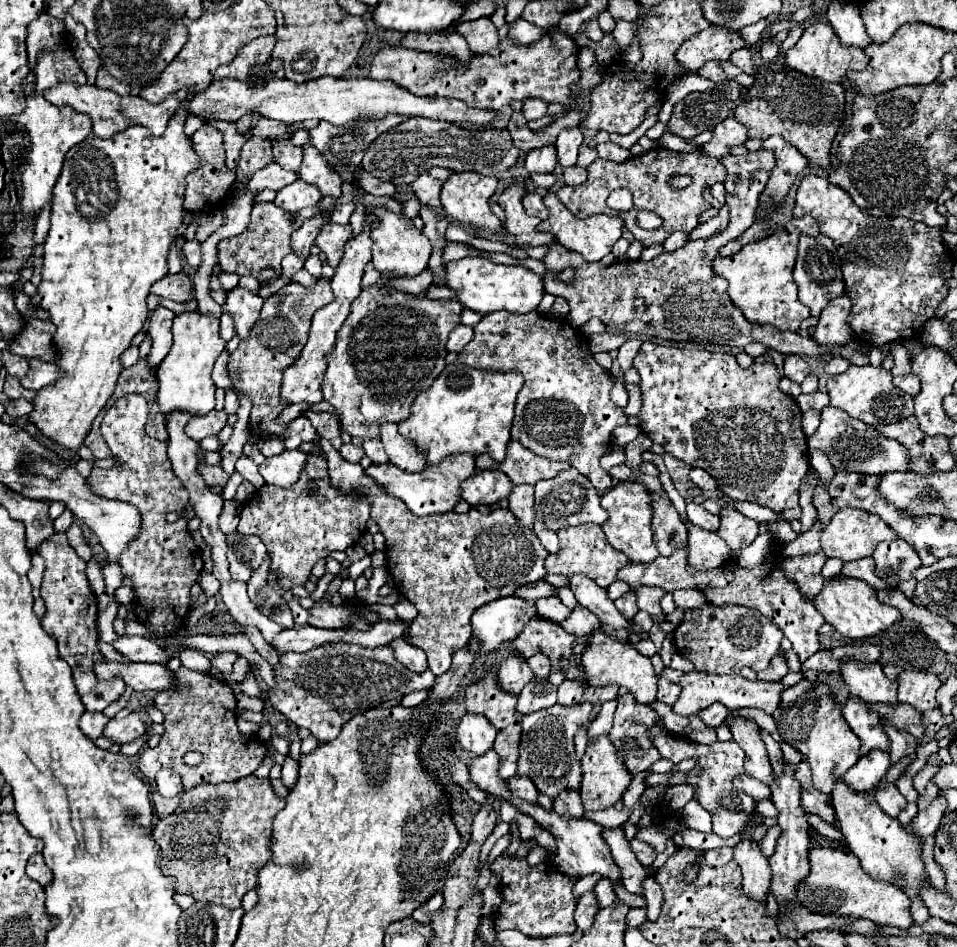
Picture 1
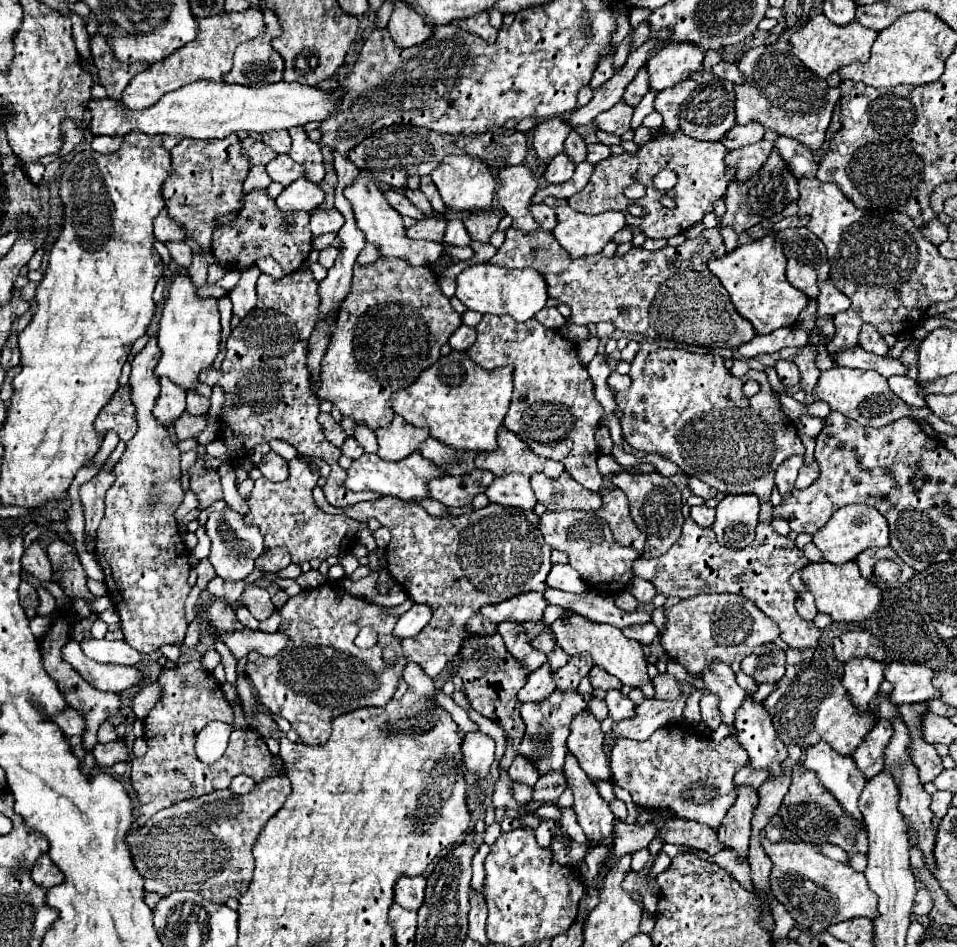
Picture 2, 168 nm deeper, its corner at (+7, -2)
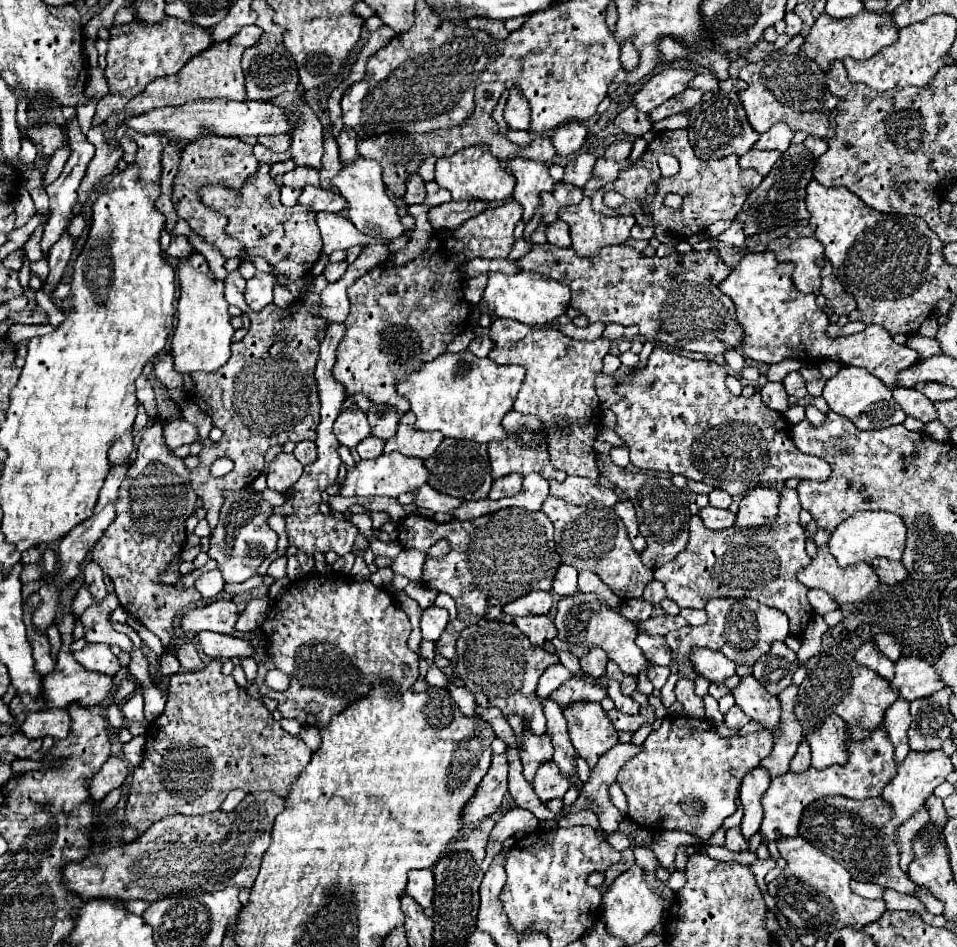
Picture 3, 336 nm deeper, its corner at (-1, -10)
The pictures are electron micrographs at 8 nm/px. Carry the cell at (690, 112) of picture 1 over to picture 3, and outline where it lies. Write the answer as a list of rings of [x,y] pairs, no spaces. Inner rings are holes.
[[[718,90],[718,92],[706,92],[702,96],[702,102],[690,110],[688,136],[696,154],[706,160],[706,158],[722,158],[728,154],[742,156],[752,148],[752,144],[758,140],[760,134],[754,132],[752,126],[748,124],[738,94],[736,92],[722,94],[722,90]]]

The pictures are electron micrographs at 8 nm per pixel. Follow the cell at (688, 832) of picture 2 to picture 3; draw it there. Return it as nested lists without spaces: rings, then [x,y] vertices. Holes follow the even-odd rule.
[[[730,828],[726,832],[726,842],[724,846],[732,852],[746,852],[748,850],[748,842],[744,840],[744,836],[740,834],[740,828]]]

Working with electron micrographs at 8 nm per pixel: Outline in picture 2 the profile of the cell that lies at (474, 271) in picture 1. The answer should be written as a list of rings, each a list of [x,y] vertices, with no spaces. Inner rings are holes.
[[[474,264],[464,268],[458,274],[456,296],[468,310],[476,310],[480,314],[510,314],[516,322],[526,322],[534,318],[548,302],[548,284],[542,274],[534,268],[510,270],[494,264]]]

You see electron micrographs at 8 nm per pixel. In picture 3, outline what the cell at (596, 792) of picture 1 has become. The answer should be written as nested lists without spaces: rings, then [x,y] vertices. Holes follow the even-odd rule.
[[[576,702],[566,708],[564,716],[568,720],[570,740],[578,756],[594,768],[600,756],[618,742],[612,722],[596,702]]]

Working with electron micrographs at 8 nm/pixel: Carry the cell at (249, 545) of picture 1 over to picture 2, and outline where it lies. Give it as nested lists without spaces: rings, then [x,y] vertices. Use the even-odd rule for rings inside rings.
[[[230,508],[210,512],[208,522],[206,522],[206,534],[212,540],[212,550],[210,550],[208,560],[214,566],[216,574],[224,580],[242,580],[242,578],[246,578],[254,570],[254,560],[264,550],[264,540],[262,540],[262,534],[260,534],[258,526],[244,522],[242,514],[230,510]]]

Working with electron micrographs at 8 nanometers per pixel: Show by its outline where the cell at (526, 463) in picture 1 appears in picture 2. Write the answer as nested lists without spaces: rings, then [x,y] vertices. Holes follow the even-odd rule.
[[[504,426],[498,430],[498,448],[494,452],[478,452],[474,460],[476,468],[490,470],[494,476],[506,474],[532,476],[536,472],[544,472],[546,476],[556,478],[564,472],[562,462],[536,456],[518,434],[506,430]]]

